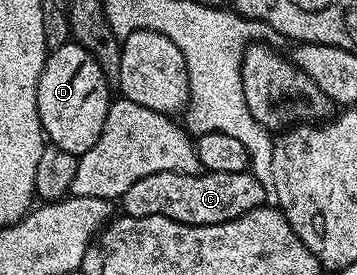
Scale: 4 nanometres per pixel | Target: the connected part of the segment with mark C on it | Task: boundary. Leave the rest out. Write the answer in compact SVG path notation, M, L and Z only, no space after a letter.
M163 171L155 175L147 175L131 183L127 191L119 199L119 209L127 217L146 217L147 215L163 215L167 219L175 219L188 225L214 225L227 223L245 215L247 211L262 208L266 204L267 191L259 179L255 179L252 171L243 173L176 173Z

